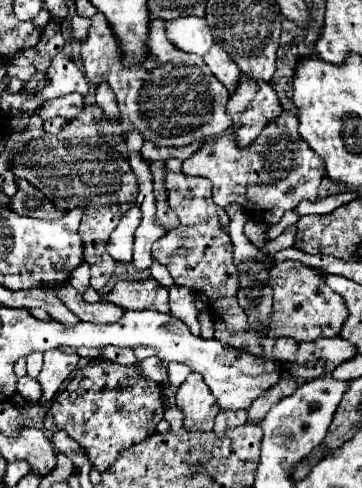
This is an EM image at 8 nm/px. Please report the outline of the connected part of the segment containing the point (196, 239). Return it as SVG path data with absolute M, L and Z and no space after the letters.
M166 172L166 188L168 188L168 204L170 204L170 208L174 208L174 212L178 214L178 218L180 218L180 226L176 228L176 230L169 231L162 238L158 239L151 248L151 257L155 260L160 260L162 264L166 264L168 266L168 270L170 270L170 274L172 274L172 278L174 278L174 282L176 284L182 284L182 286L188 286L192 292L204 292L206 296L208 296L208 310L210 310L210 314L212 314L212 318L214 318L214 338L216 340L222 340L222 344L230 344L230 346L234 346L234 348L242 348L242 350L246 350L246 352L250 352L250 354L254 354L254 356L262 356L262 358L266 358L266 360L274 360L274 362L278 362L276 358L274 358L274 340L268 340L266 336L260 336L256 330L252 330L250 328L250 324L248 324L248 318L246 318L246 312L240 308L240 304L238 304L238 298L236 298L236 294L238 294L238 274L236 274L236 266L232 264L232 242L230 242L230 234L228 234L228 214L224 212L224 208L220 208L220 206L216 206L214 202L212 202L212 188L210 188L210 180L206 180L206 178L198 178L198 176L186 176L186 174L174 174L174 172Z

